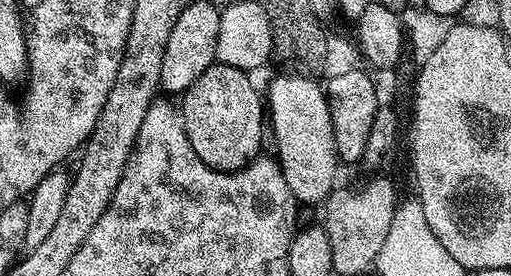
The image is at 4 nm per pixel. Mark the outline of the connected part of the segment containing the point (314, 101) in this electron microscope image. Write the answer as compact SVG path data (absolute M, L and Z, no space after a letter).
M280 75L266 91L266 115L270 120L270 135L276 138L275 158L294 193L297 204L323 204L337 186L334 125L330 121L328 97L323 86L304 75Z

